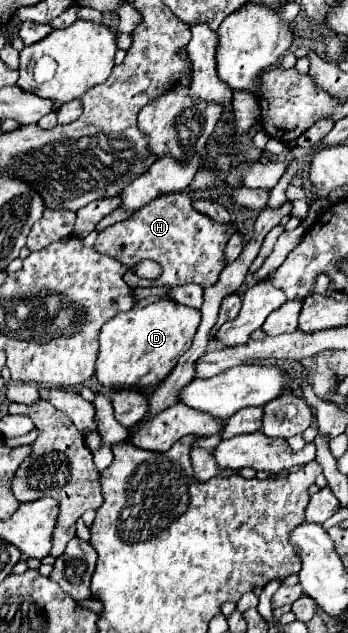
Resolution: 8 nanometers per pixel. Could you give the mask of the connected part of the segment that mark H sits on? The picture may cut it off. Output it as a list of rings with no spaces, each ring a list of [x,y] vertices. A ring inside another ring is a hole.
[[[181,191],[153,199],[127,221],[103,229],[97,237],[97,251],[127,267],[133,267],[143,259],[153,259],[163,267],[163,275],[157,281],[141,279],[135,273],[125,273],[125,281],[131,289],[153,285],[177,287],[187,283],[197,283],[205,289],[215,285],[219,279],[219,273],[225,267],[225,245],[233,233],[233,223],[217,223],[195,211],[189,193]]]

